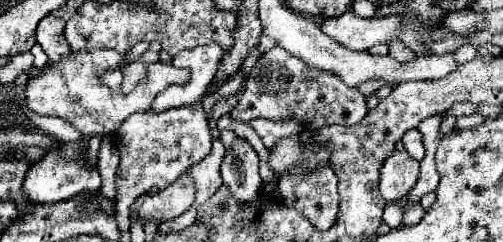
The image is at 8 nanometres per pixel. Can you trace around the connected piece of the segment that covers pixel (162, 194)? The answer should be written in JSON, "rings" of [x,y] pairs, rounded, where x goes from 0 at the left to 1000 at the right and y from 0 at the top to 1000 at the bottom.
{"rings":[[[372,698],[372,715],[364,715],[364,731],[348,748],[348,764],[336,764],[332,781],[308,781],[308,798],[272,814],[264,872],[280,913],[284,897],[300,897],[308,905],[308,921],[324,921],[368,880],[388,831],[388,789],[392,781],[384,764],[380,698]]]}

